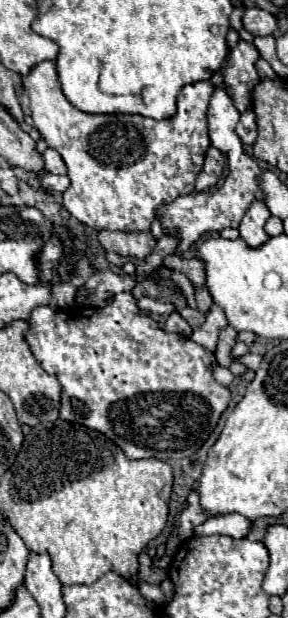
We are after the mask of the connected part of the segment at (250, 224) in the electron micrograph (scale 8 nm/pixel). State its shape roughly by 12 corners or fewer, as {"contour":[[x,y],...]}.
{"contour":[[253,202],[239,224],[239,236],[251,248],[263,246],[269,236],[269,210]]}

